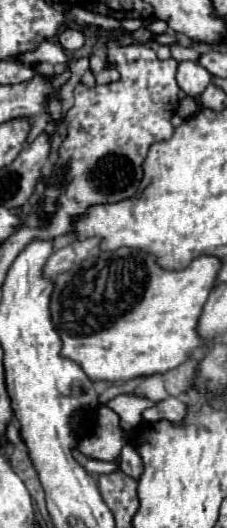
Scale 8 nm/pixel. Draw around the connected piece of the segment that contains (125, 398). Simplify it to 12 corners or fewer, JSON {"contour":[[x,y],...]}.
{"contour":[[121,394],[107,408],[121,416],[125,430],[139,426],[141,414],[155,402]]}

